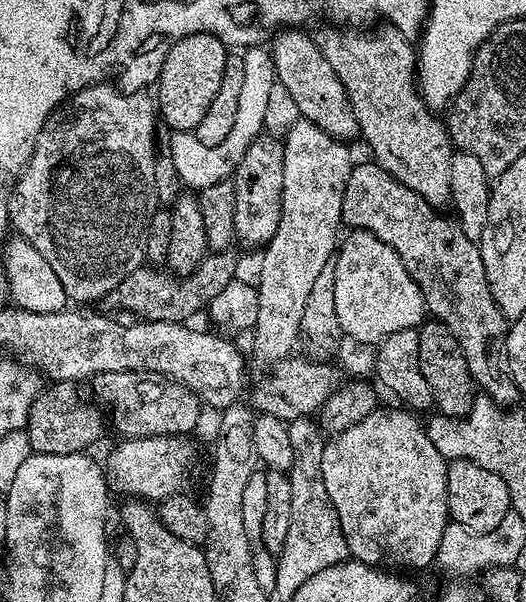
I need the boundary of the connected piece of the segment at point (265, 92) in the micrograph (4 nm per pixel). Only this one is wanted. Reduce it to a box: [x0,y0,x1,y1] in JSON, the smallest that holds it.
[170,46,275,189]

